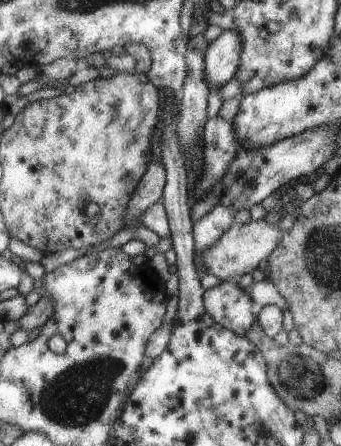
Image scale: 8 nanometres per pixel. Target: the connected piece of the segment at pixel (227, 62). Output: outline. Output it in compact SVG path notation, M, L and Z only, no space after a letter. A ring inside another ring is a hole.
M225 30L214 42L205 55L205 76L210 78L208 88L228 84L232 78L237 76L242 56L244 40L240 32L236 30Z

